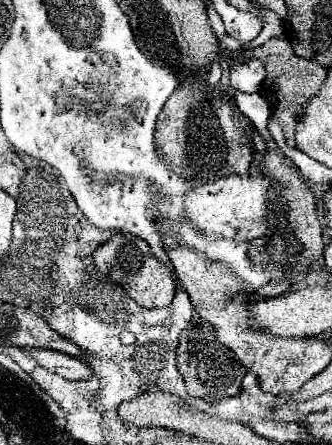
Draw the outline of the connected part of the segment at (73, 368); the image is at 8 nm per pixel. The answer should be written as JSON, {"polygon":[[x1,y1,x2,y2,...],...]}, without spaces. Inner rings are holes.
{"polygon":[[32,349,30,355,42,367,58,373,60,377,64,377,68,381,86,381,92,375,90,367,86,363,82,363,76,357,64,355,64,353,56,353,56,351,48,351,48,349]]}

